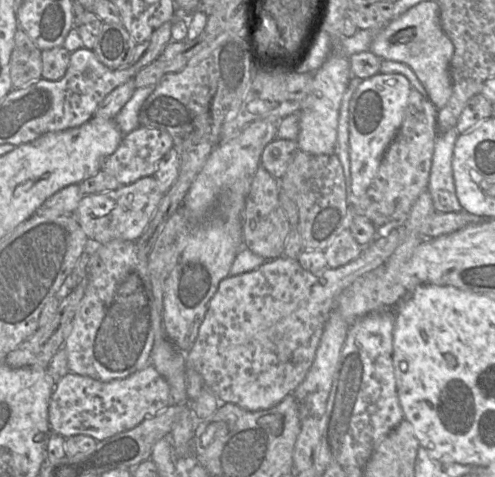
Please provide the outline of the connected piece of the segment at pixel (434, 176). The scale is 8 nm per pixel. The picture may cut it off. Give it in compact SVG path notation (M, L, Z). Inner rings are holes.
M455 126L445 133L438 133L435 140L427 189L431 194L436 212L463 210L456 195L452 169L454 146L459 135Z

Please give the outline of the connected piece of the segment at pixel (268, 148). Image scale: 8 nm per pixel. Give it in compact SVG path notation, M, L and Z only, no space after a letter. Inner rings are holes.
M274 139L265 146L260 165L280 180L298 151L301 150L296 140Z

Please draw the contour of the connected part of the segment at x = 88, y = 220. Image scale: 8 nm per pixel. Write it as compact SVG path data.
M154 176L143 177L115 190L84 195L73 213L90 244L105 244L112 240L136 241L150 222L163 199Z

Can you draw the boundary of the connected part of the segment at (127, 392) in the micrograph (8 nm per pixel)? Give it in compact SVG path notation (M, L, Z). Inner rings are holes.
M150 363L126 378L107 382L69 371L55 384L48 419L52 433L66 439L74 435L87 435L102 441L136 427L170 404L169 384Z

